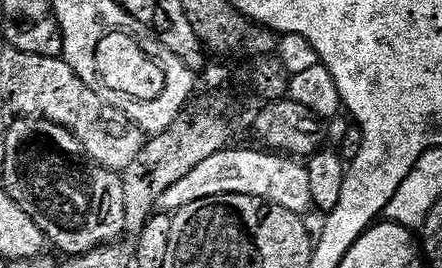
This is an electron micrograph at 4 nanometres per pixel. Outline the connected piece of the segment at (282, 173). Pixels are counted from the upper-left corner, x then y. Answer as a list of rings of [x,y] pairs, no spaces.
[[[228,148],[209,156],[209,160],[197,164],[189,176],[177,180],[165,196],[161,196],[158,209],[163,212],[174,212],[193,204],[197,200],[205,200],[209,196],[225,196],[240,194],[241,196],[257,196],[261,200],[269,200],[273,204],[281,204],[289,212],[300,216],[312,209],[309,196],[309,172],[302,161],[278,152],[259,150],[234,150]]]

